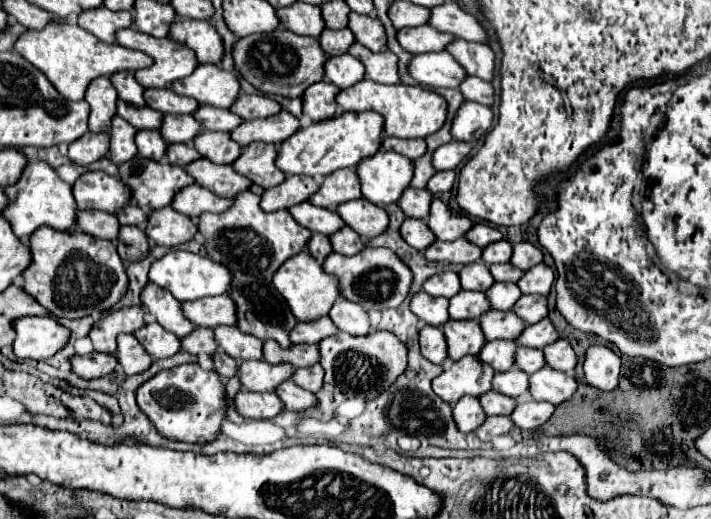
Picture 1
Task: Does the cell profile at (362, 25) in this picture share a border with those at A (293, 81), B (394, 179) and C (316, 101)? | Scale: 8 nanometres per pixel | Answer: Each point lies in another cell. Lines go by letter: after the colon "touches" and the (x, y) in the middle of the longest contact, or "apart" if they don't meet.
A: apart
B: apart
C: apart

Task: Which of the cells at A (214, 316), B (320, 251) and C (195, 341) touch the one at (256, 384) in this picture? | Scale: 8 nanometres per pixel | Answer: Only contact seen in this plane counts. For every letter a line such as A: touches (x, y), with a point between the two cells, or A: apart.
A: apart
B: apart
C: apart

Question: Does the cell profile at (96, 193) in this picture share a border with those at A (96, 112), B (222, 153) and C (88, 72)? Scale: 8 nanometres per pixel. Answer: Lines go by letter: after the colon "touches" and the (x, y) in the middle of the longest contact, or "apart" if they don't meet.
A: apart
B: apart
C: apart

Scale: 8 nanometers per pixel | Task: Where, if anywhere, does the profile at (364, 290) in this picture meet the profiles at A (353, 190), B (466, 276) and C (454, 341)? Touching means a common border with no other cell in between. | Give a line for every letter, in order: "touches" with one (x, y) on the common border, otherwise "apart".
A: apart
B: apart
C: apart

